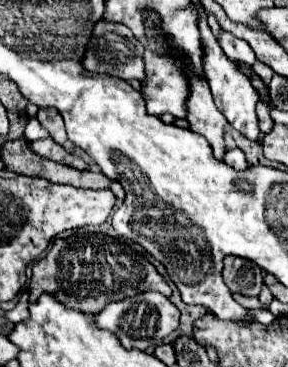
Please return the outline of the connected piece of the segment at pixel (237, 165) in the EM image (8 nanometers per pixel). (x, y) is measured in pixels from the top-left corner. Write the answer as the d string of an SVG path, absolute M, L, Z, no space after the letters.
M231 149L231 151L227 151L225 157L223 157L223 161L225 161L227 165L231 165L233 169L237 169L237 171L243 171L243 169L249 167L249 165L247 165L247 159L245 159L245 155L243 155L241 149Z

